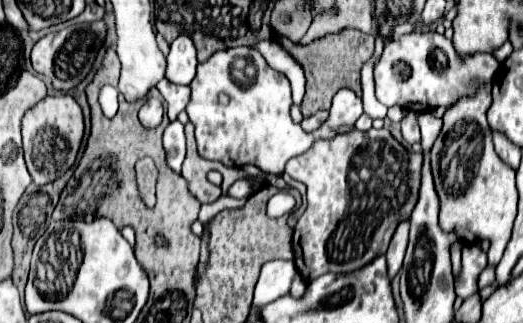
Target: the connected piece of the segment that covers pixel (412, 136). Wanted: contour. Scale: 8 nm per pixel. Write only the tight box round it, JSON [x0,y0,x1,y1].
[401,110,421,144]

